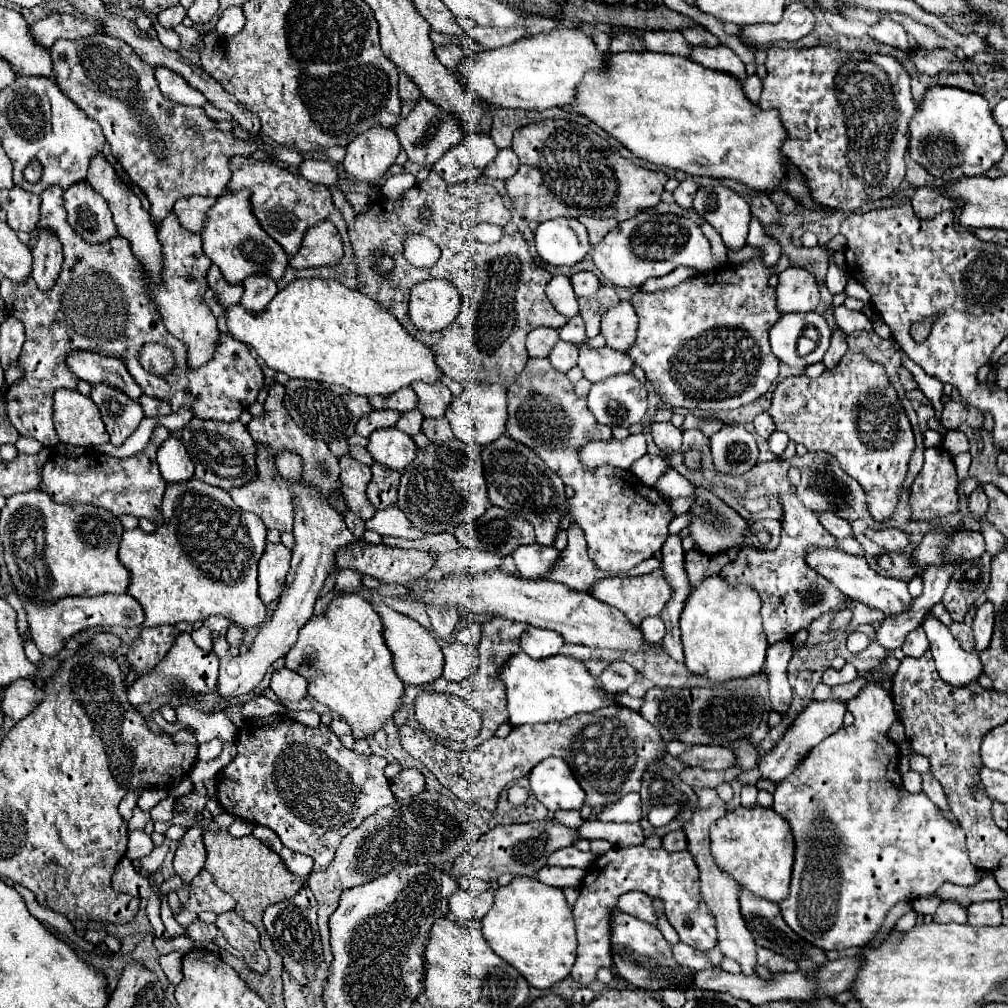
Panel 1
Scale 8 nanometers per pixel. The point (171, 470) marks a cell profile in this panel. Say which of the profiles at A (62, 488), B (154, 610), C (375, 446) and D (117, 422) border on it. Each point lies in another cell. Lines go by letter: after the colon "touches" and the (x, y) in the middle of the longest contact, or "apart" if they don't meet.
A: touches (158, 463)
B: touches (180, 481)
C: apart
D: apart

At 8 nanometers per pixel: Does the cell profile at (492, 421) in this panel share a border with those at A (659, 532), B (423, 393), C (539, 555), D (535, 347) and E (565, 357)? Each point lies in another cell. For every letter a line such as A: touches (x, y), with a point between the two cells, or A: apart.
A: touches (506, 410)
B: touches (447, 406)
C: apart
D: apart
E: apart

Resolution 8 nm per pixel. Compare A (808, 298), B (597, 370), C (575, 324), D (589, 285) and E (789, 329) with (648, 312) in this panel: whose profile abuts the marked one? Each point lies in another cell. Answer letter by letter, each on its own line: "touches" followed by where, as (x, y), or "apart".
A: touches (776, 302)
B: touches (630, 357)
C: apart
D: apart
E: touches (770, 343)

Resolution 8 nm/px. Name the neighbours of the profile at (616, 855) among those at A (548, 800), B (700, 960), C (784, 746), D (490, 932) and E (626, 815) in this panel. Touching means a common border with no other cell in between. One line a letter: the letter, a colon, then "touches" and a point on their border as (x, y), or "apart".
A: apart
B: touches (692, 946)
C: apart
D: touches (576, 940)
E: apart

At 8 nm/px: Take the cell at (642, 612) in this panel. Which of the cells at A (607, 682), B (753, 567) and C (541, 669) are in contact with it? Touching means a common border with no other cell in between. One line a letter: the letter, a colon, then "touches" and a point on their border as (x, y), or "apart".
A: apart
B: apart
C: apart

